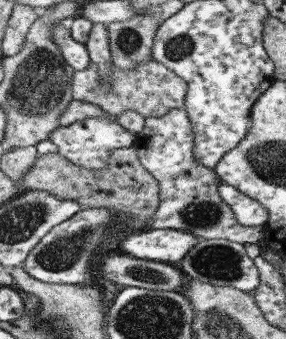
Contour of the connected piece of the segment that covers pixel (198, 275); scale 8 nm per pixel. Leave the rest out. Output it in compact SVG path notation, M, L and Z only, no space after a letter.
M201 239L182 258L181 270L187 278L203 282L203 284L213 284L220 289L229 286L251 294L257 289L261 282L258 268L245 250L244 244L231 242L223 239Z

